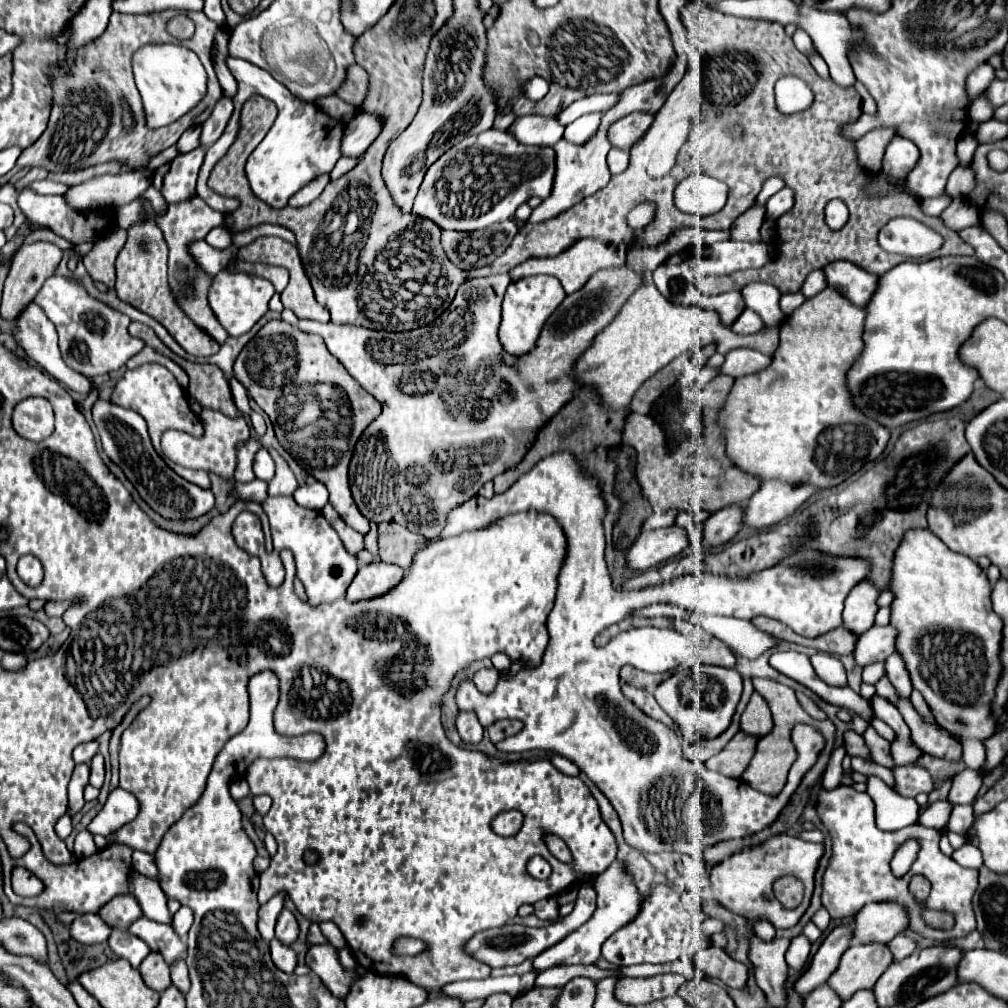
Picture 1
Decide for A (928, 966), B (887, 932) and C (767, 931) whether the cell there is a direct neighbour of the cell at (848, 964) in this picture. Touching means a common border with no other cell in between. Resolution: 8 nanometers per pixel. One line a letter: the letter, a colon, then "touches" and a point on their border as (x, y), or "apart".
A: touches (882, 974)
B: touches (868, 943)
C: apart

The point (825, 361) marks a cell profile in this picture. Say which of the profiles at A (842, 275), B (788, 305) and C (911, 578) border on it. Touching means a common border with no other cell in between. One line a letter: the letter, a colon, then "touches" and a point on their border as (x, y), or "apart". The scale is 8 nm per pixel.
A: touches (845, 297)
B: touches (794, 309)
C: apart

